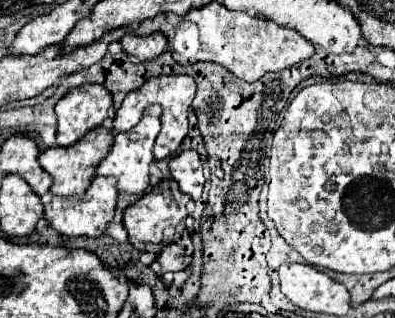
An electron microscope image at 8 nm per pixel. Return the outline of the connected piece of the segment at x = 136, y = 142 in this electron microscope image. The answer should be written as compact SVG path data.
M148 105L140 123L132 127L126 133L116 133L114 147L110 149L108 157L98 165L96 173L102 177L114 177L118 183L118 191L126 193L144 193L150 185L150 165L156 161L152 155L152 147L156 141L156 135L160 133L160 105Z

